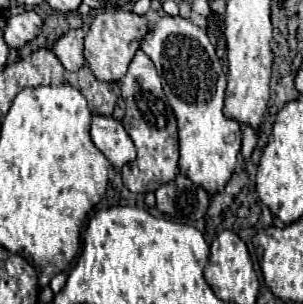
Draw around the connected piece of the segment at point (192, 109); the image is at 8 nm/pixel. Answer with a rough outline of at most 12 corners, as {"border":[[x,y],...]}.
{"border":[[164,16],[142,38],[178,120],[180,174],[210,194],[242,132],[206,30]]}

